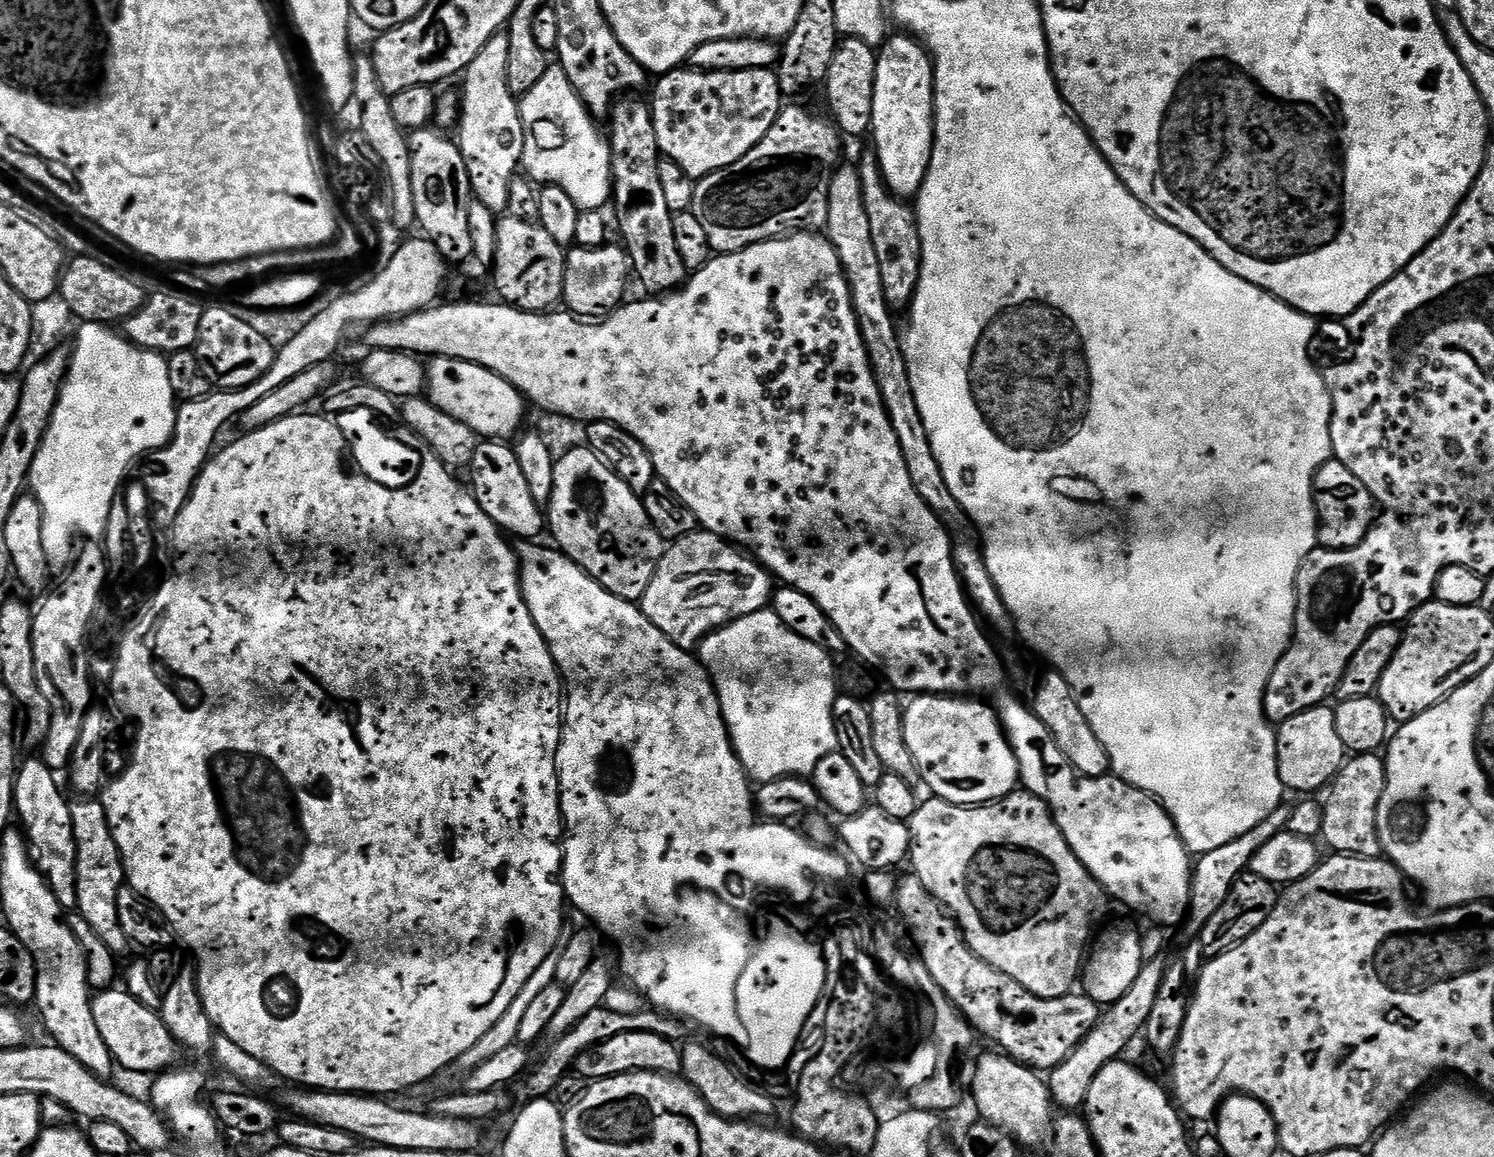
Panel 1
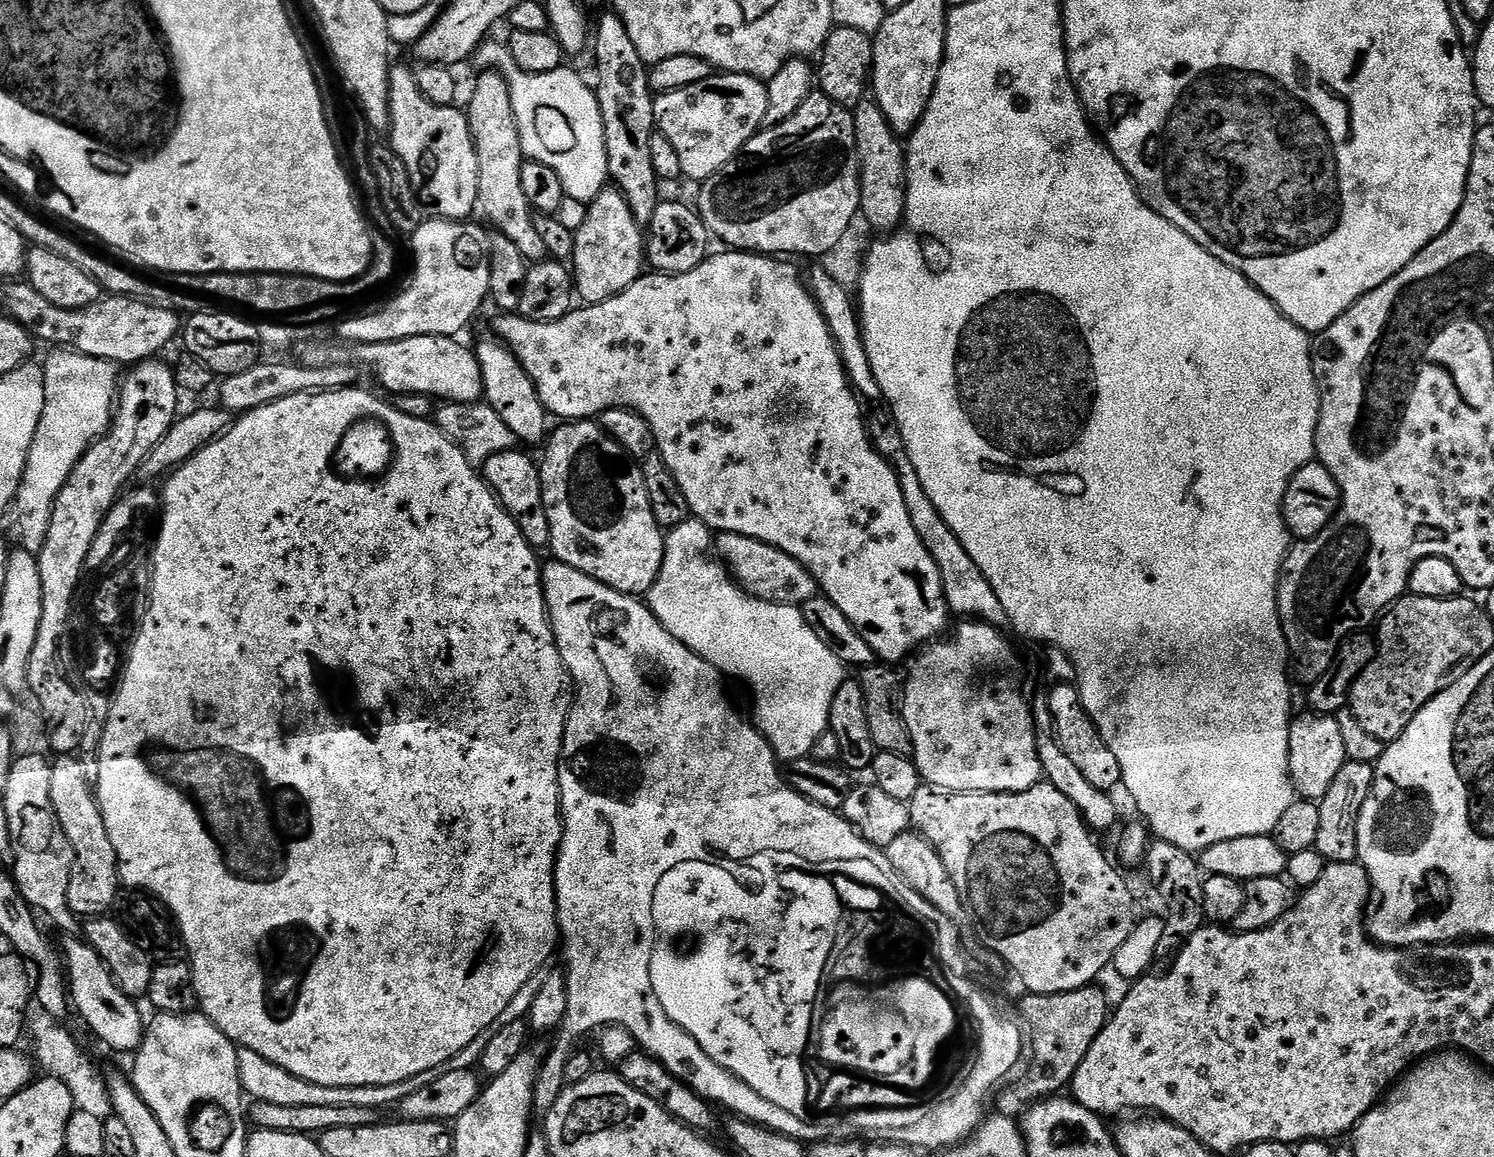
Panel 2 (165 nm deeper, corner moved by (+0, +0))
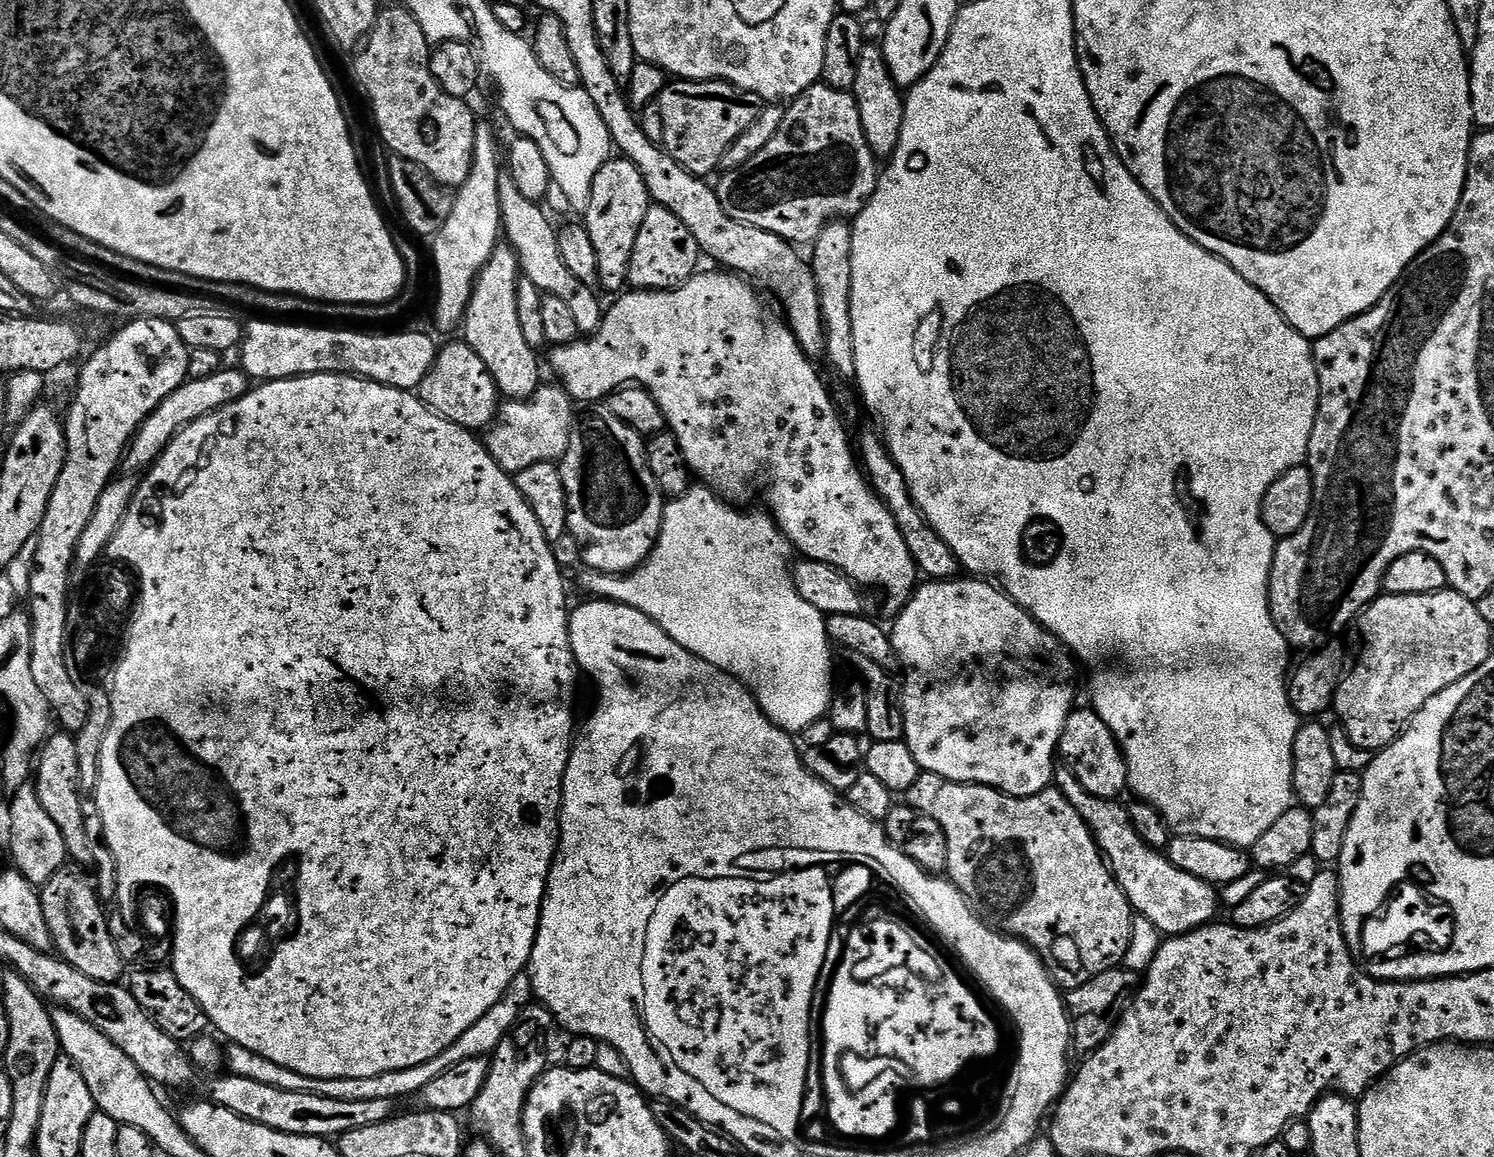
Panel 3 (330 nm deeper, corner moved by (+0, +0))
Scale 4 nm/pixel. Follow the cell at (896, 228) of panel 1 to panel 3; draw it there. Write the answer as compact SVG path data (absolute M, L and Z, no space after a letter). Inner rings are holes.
M865 42L856 59L858 74L854 77L854 86L850 89L858 102L858 118L862 118L862 134L866 134L866 142L878 158L887 158L894 154L898 146L898 138L902 138L902 122L904 121L904 96L902 89L896 85L890 74L890 66L886 66L884 49L879 43Z

